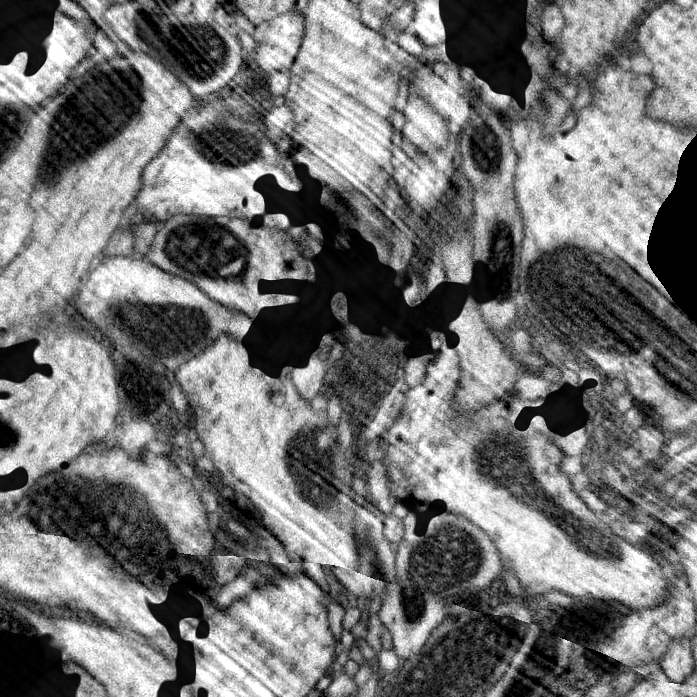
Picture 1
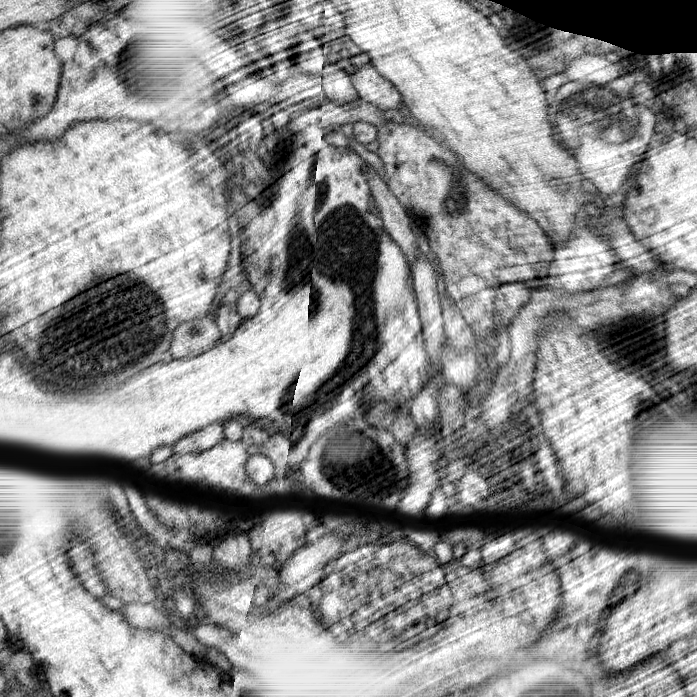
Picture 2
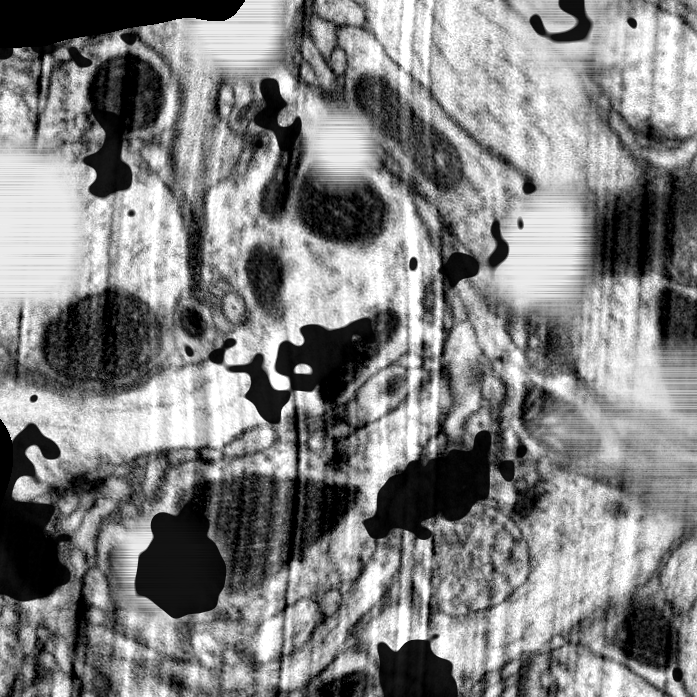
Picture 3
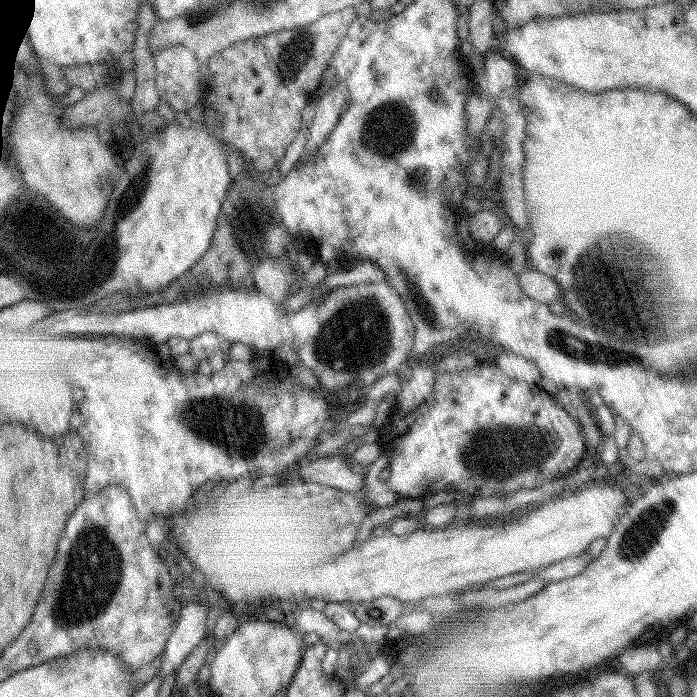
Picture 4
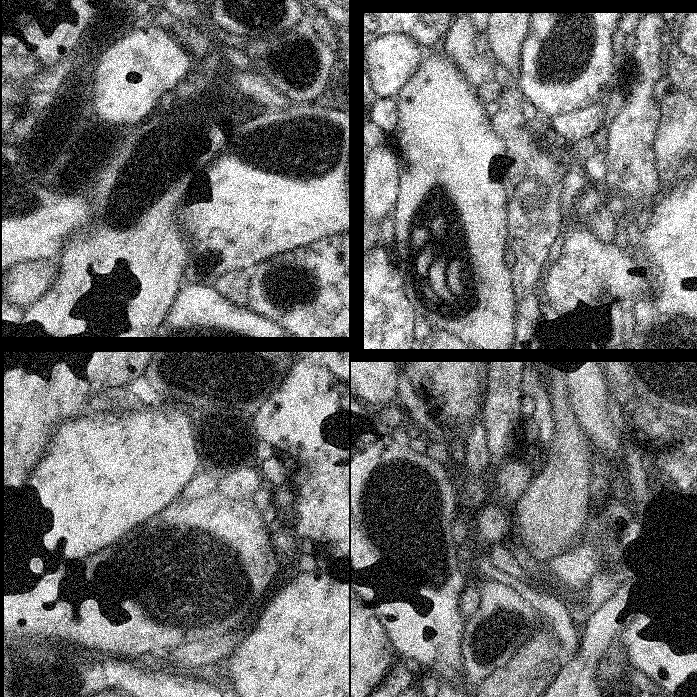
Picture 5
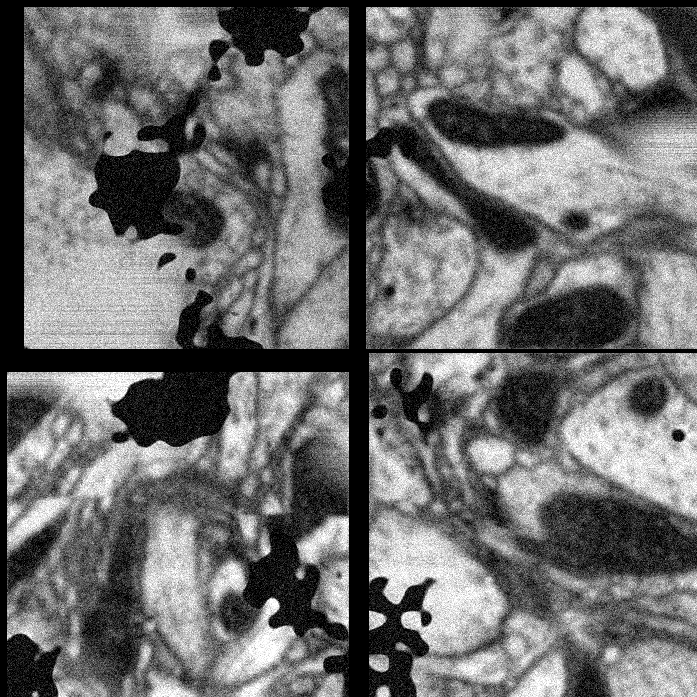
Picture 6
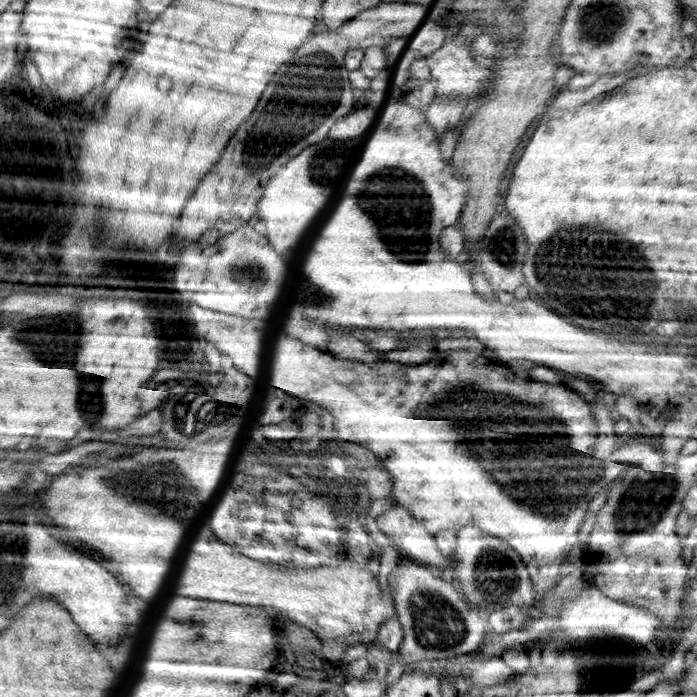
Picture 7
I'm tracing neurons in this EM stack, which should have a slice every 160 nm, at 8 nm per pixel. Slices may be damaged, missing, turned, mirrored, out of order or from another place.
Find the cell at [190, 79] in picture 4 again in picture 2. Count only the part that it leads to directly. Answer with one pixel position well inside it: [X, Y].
[588, 258]

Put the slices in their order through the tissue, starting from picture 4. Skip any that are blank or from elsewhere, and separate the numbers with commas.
4, 2, 3, 7, 1, 5, 6

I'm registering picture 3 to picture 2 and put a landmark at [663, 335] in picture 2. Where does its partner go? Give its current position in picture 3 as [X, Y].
[668, 213]

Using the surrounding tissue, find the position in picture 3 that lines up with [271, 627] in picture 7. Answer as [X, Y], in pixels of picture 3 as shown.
[504, 668]

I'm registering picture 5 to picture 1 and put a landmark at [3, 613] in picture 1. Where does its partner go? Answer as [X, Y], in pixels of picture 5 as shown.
[53, 634]

